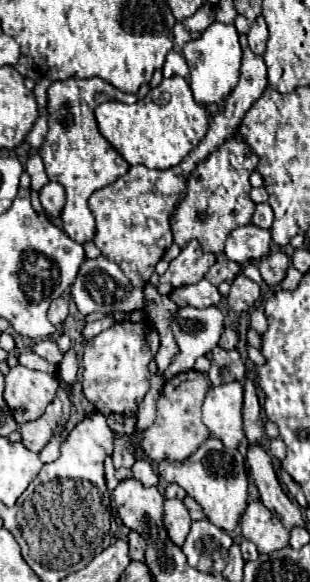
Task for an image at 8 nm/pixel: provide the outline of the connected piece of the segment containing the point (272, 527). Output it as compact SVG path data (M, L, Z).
M248 502L240 520L240 528L242 536L254 542L258 552L280 550L290 538L290 532L262 502Z

